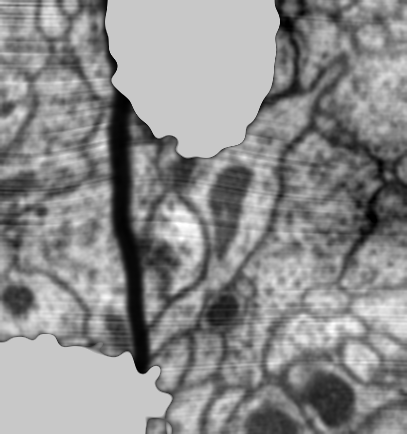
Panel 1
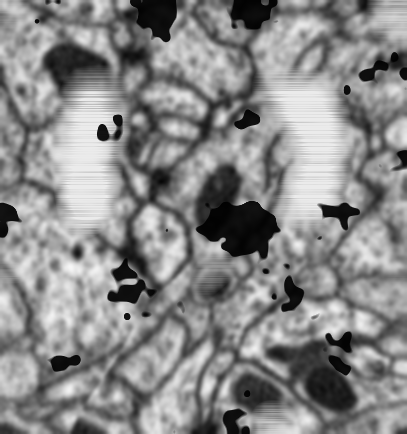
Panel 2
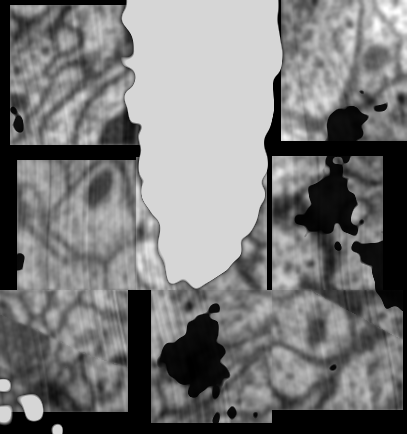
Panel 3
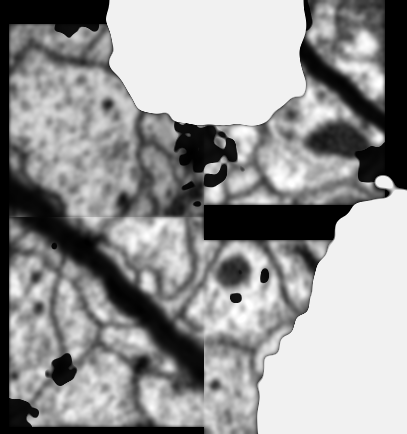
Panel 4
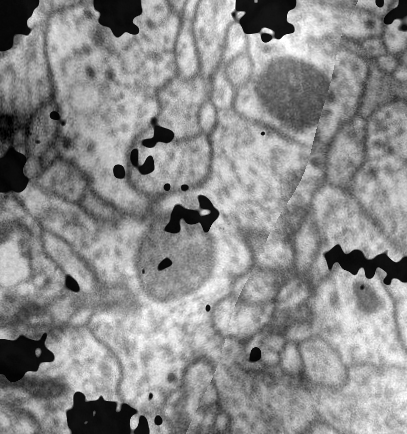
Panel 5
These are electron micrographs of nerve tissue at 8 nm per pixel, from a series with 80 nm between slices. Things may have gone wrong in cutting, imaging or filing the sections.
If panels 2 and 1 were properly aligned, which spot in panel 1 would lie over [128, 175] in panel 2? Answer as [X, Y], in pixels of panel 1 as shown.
[151, 162]

